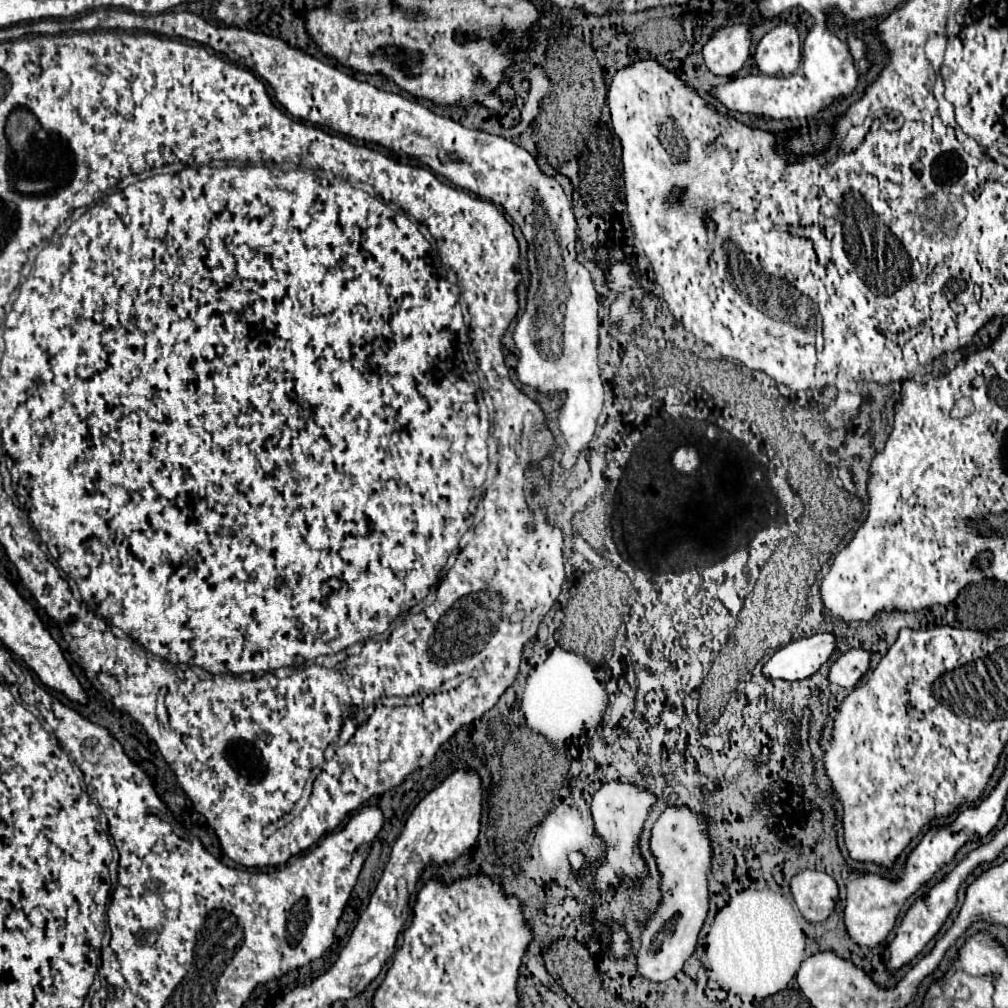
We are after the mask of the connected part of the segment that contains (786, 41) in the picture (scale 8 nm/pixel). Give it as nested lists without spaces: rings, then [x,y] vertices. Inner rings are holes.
[[[791,24],[773,28],[755,50],[757,66],[763,74],[791,76],[801,62],[801,40]]]

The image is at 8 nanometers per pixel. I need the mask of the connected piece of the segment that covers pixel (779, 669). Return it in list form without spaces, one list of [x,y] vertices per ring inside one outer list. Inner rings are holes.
[[[817,632],[807,638],[793,640],[789,646],[781,648],[769,662],[765,662],[763,672],[771,678],[781,680],[803,680],[813,676],[837,650],[839,640],[835,632]]]

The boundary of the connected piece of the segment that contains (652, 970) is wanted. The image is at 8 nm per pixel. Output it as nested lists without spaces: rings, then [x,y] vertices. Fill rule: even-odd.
[[[669,806],[651,830],[651,850],[663,876],[663,904],[643,932],[643,942],[637,952],[639,972],[649,980],[663,982],[673,978],[697,946],[697,936],[709,910],[709,874],[713,862],[709,826],[713,822],[709,814],[695,812],[691,806]]]

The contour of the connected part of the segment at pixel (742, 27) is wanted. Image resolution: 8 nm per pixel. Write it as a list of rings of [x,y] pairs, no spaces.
[[[731,24],[721,28],[703,46],[707,68],[719,76],[733,76],[749,58],[749,24]]]

